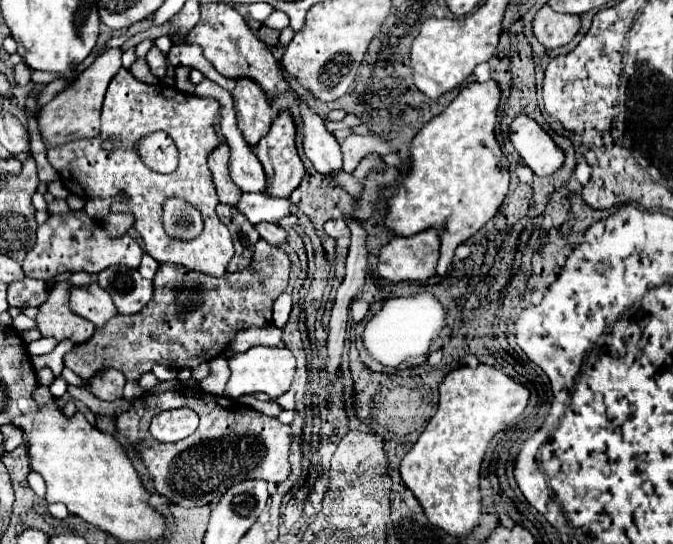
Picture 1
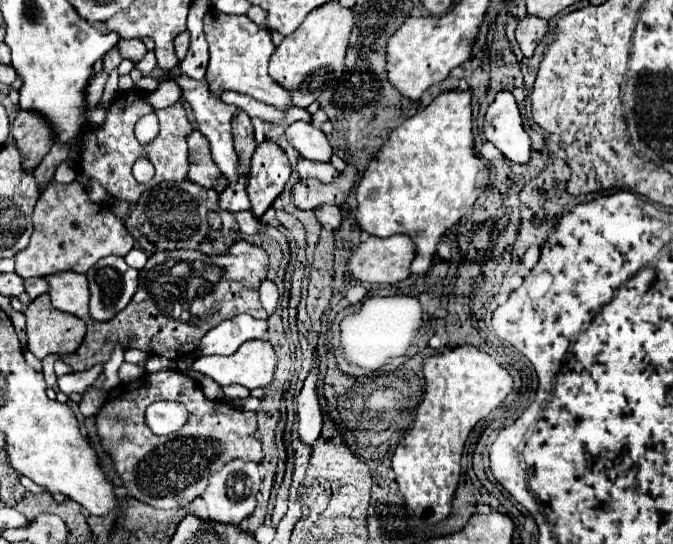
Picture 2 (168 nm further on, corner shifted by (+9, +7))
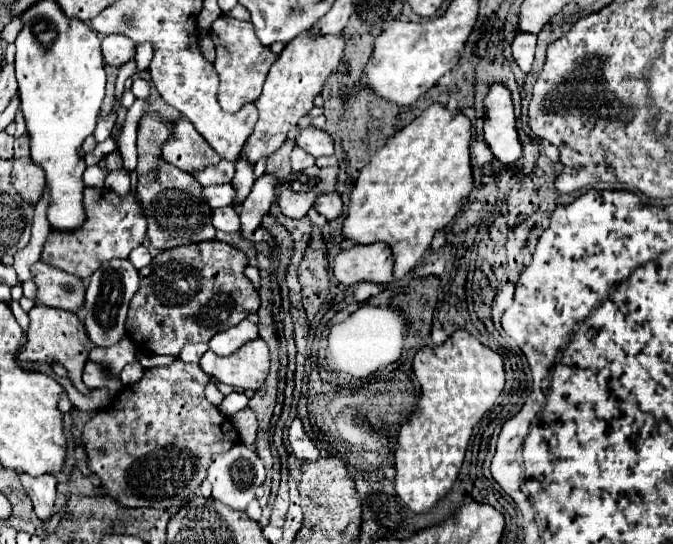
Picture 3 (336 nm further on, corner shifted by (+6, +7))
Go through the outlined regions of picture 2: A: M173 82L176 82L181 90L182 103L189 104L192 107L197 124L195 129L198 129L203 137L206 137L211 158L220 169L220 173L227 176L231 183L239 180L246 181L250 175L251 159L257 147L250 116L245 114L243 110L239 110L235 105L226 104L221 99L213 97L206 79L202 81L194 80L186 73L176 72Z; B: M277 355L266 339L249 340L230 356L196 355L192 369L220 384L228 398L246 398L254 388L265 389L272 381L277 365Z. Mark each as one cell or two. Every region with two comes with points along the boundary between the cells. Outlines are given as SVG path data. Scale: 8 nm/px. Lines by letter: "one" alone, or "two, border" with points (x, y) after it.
A: two, border (239, 110), (232, 120), (232, 145), (237, 156), (237, 176), (240, 179)
B: two, border (220, 386), (229, 383), (240, 383), (250, 390)

